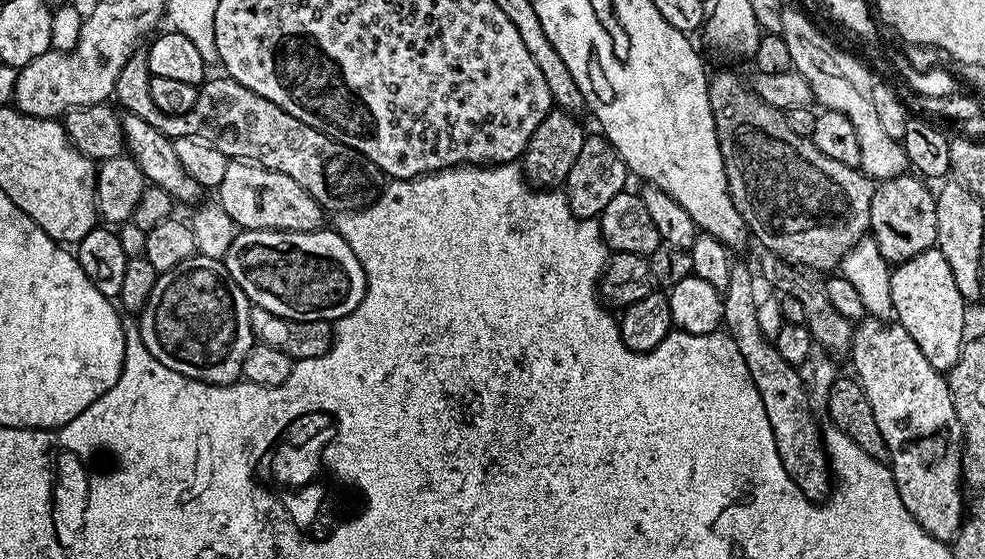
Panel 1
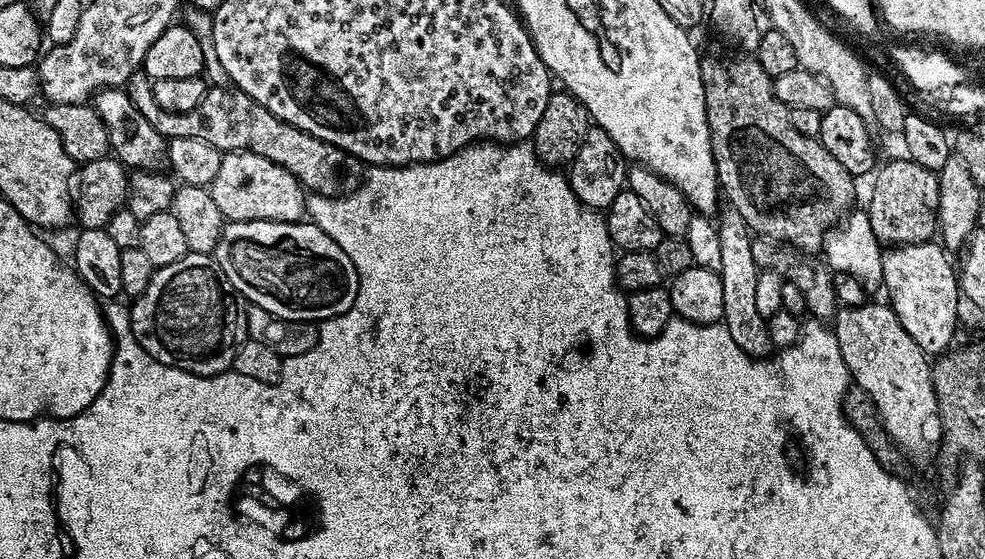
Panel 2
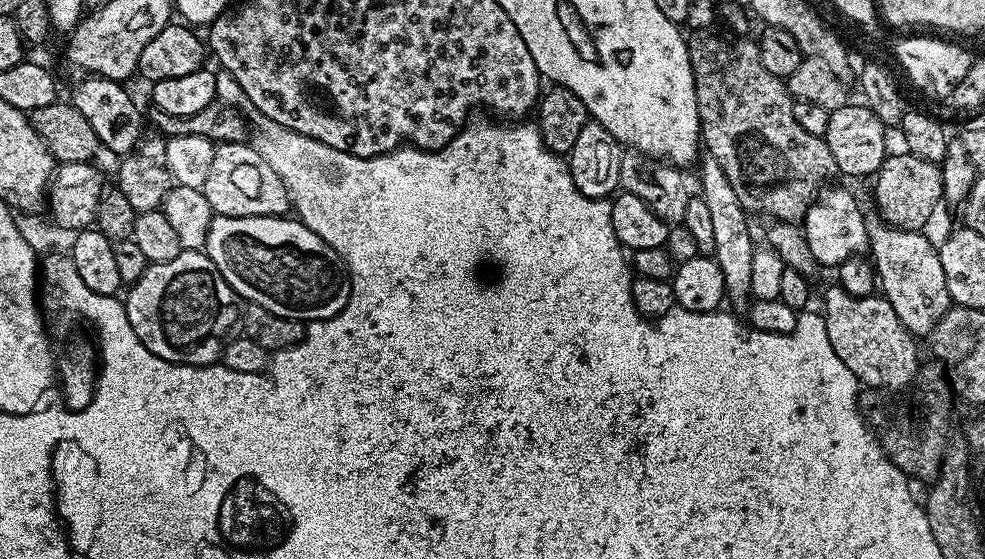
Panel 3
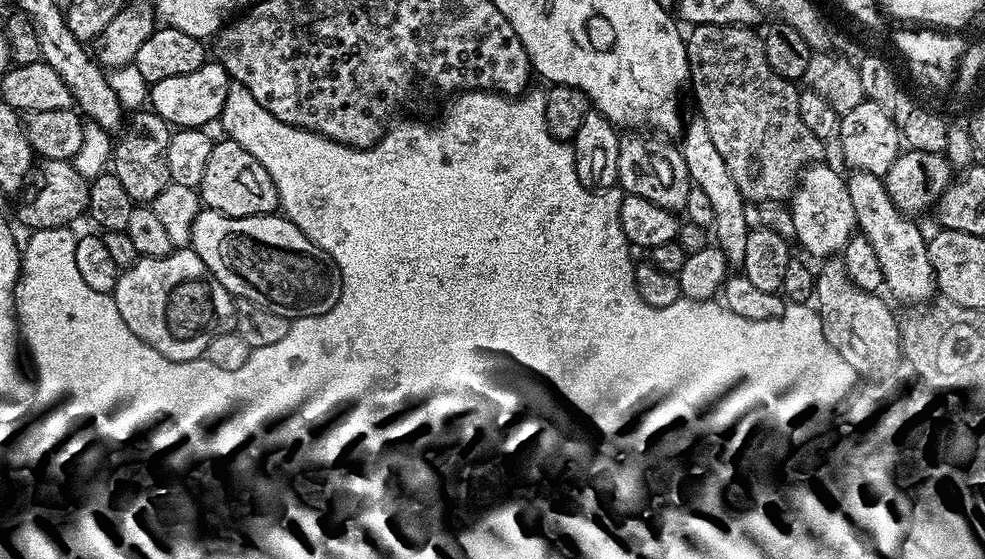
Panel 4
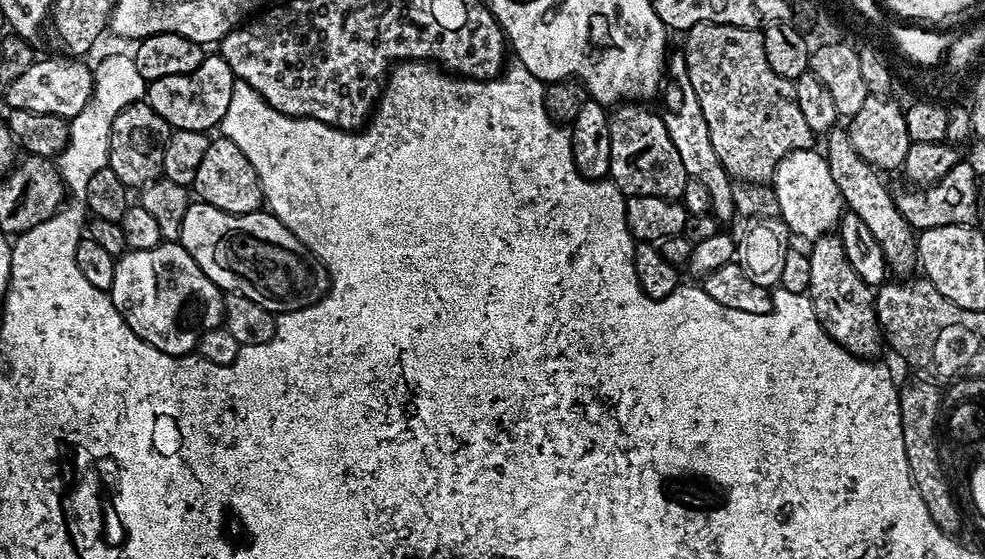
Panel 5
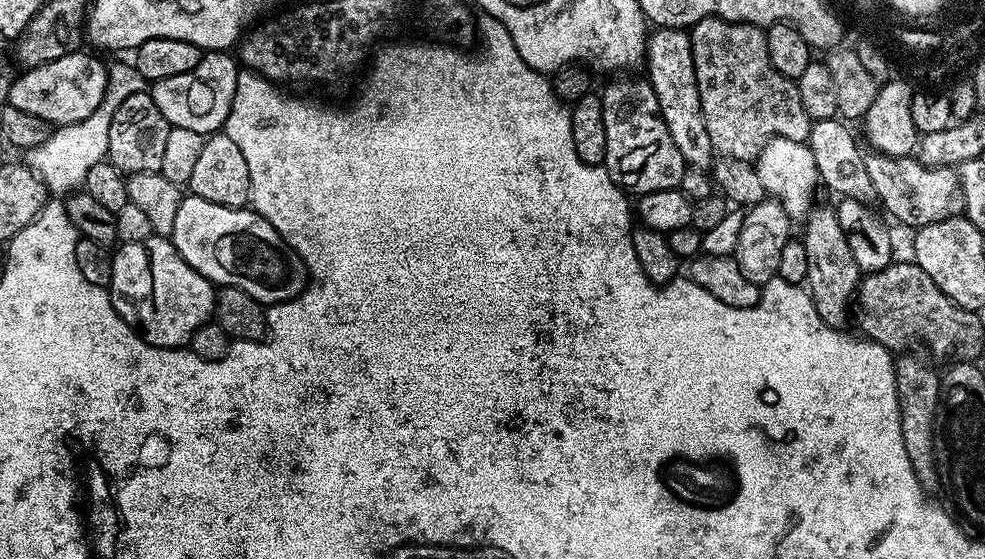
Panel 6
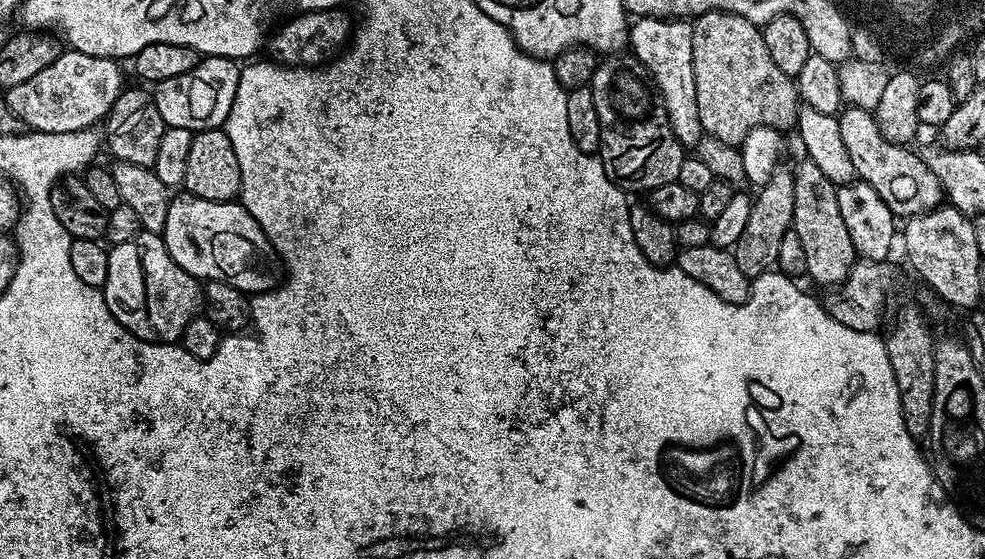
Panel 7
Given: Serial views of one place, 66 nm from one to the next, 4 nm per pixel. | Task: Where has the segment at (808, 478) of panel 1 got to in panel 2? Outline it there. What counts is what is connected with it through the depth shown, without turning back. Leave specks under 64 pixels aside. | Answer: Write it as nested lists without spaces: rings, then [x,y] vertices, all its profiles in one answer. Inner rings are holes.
[[[728,206],[725,207],[725,212],[722,212],[718,216],[718,246],[722,253],[719,275],[725,311],[722,323],[726,330],[730,330],[730,338],[734,338],[738,350],[753,358],[764,358],[769,355],[768,351],[773,351],[774,345],[768,333],[766,319],[762,314],[758,314],[757,309],[757,283],[762,269],[755,264],[751,249],[754,236],[738,210]]]

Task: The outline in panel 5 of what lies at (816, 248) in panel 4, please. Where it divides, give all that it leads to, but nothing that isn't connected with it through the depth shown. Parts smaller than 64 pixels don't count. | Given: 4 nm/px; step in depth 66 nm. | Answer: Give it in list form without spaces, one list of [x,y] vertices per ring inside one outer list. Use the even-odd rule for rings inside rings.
[[[815,147],[803,148],[782,157],[770,181],[778,200],[778,216],[797,237],[815,238],[831,233],[839,225],[846,208],[838,182],[834,182],[830,174],[827,155],[816,151]]]

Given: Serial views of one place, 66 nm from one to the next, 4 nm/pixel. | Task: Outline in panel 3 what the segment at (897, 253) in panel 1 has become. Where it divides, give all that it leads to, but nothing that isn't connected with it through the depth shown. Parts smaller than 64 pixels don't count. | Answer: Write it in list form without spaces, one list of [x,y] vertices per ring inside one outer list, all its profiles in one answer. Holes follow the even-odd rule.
[[[900,150],[897,156],[888,154],[880,169],[874,175],[876,182],[876,208],[881,220],[890,226],[918,232],[927,229],[936,207],[941,207],[944,191],[939,164],[926,162],[926,158],[913,156],[907,150]]]

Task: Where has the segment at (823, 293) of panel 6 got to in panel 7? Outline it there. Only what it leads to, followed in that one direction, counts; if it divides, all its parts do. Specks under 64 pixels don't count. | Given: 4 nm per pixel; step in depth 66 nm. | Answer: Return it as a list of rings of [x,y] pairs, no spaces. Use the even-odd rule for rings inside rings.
[[[807,158],[801,159],[801,164],[794,168],[794,208],[791,223],[791,231],[798,234],[798,238],[802,238],[802,247],[806,250],[806,276],[812,279],[816,284],[828,284],[824,286],[835,286],[841,284],[850,274],[853,264],[856,263],[858,257],[854,250],[854,242],[850,242],[850,234],[846,231],[846,222],[842,222],[842,210],[838,210],[838,194],[836,193],[837,185],[830,182],[830,178],[826,178],[826,174],[822,174],[822,170],[818,170],[818,166],[814,166],[814,162]]]

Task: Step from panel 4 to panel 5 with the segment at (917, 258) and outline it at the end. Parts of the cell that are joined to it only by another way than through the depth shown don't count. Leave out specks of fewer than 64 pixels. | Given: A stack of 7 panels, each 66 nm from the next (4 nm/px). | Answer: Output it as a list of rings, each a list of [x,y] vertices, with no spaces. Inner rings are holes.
[[[843,127],[833,128],[827,133],[826,140],[828,140],[826,155],[830,174],[834,182],[838,182],[838,190],[842,194],[847,211],[858,214],[858,218],[862,218],[865,226],[874,233],[874,238],[878,238],[878,246],[882,246],[882,254],[886,254],[888,267],[895,275],[896,272],[900,275],[897,277],[904,278],[915,273],[918,268],[916,236],[913,229],[908,227],[906,218],[902,218],[896,205],[895,195],[891,191],[888,193],[883,180],[885,177],[859,156]]]

